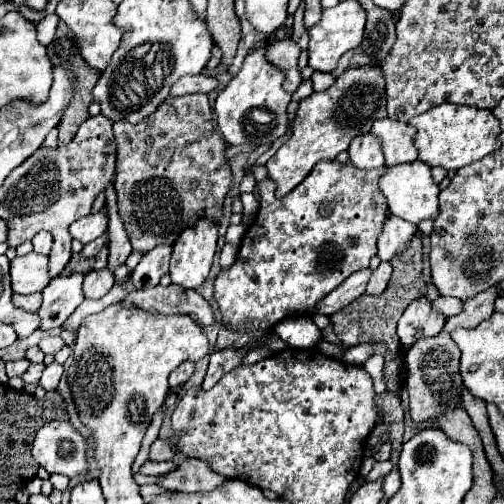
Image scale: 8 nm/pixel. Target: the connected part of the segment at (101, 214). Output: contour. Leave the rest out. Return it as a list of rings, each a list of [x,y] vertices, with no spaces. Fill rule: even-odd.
[[[101,209],[97,213],[89,213],[87,217],[77,219],[69,227],[69,231],[71,231],[73,239],[79,239],[81,243],[89,243],[89,241],[101,237],[107,231],[107,225],[109,225],[109,217],[105,215],[105,209]]]

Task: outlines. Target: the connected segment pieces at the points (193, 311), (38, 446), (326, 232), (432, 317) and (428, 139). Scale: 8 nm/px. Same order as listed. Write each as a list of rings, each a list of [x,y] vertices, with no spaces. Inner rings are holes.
[[[157,285],[151,289],[141,289],[133,291],[125,299],[127,305],[135,303],[137,307],[143,307],[145,311],[155,311],[161,315],[173,315],[173,313],[183,313],[183,315],[197,315],[201,325],[211,325],[213,323],[213,311],[211,305],[193,289],[183,289],[181,285]]]
[[[49,421],[33,441],[33,457],[47,473],[87,475],[87,439],[69,421]]]
[[[319,161],[313,173],[281,199],[275,195],[275,181],[269,177],[263,179],[257,185],[261,195],[259,213],[253,225],[247,227],[239,257],[231,269],[221,271],[215,279],[215,301],[223,325],[233,327],[235,331],[255,331],[269,329],[293,313],[297,317],[311,315],[321,297],[337,289],[351,273],[367,269],[371,257],[377,253],[377,237],[389,217],[387,201],[379,189],[381,173],[385,173],[385,167],[357,169],[351,161]]]
[[[419,297],[405,309],[405,313],[399,319],[397,335],[401,339],[401,345],[411,347],[415,341],[419,341],[423,337],[439,335],[445,321],[447,321],[447,317],[437,313],[431,307],[431,301],[427,297]]]
[[[441,103],[437,107],[431,107],[429,111],[413,117],[409,121],[411,127],[417,129],[413,141],[419,151],[419,159],[427,163],[429,167],[441,165],[449,171],[457,171],[465,165],[471,165],[485,155],[499,149],[499,121],[495,115],[487,109],[477,107],[465,107],[465,105],[453,105],[453,103]]]

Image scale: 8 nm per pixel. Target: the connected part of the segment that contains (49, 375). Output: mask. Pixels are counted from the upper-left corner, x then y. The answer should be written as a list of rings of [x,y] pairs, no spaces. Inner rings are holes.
[[[51,363],[51,365],[47,365],[45,367],[45,371],[43,371],[43,375],[41,375],[41,385],[47,389],[47,391],[53,391],[53,389],[57,389],[57,385],[59,385],[59,379],[61,379],[61,375],[63,375],[63,365],[59,365],[59,363]]]

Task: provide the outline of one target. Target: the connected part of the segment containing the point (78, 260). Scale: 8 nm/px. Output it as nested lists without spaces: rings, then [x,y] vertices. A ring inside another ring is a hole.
[[[77,253],[77,255],[73,255],[73,257],[71,257],[71,261],[67,263],[67,267],[63,269],[63,273],[61,273],[61,275],[89,273],[89,271],[91,271],[91,267],[93,267],[93,261],[95,261],[95,259],[87,259],[87,257],[83,257],[81,253]]]

